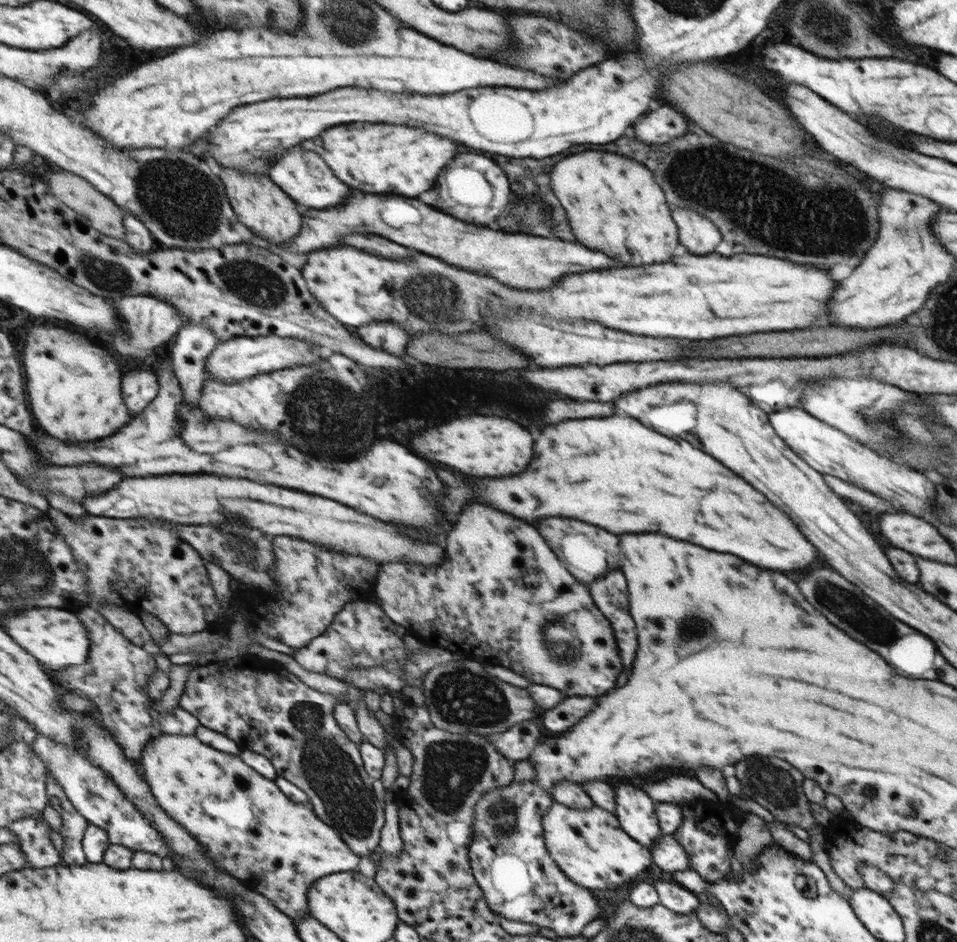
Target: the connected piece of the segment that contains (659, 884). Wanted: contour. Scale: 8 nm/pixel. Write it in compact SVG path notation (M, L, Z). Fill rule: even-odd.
M659 880L654 882L653 888L657 891L658 903L676 913L693 913L703 901L701 896L677 883Z

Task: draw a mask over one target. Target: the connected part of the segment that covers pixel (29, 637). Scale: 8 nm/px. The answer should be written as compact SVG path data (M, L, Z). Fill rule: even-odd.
M39 608L33 612L21 612L21 616L9 616L5 620L5 628L13 632L13 638L33 652L43 664L47 664L53 670L61 670L65 666L83 664L89 658L91 652L91 640L89 640L88 628L79 620L77 614L67 612L67 609Z

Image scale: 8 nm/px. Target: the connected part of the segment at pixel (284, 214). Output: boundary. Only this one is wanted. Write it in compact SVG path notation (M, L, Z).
M218 163L215 164L215 167L225 184L229 200L232 201L237 216L255 233L263 235L267 241L277 246L287 243L291 237L301 233L304 223L304 218L301 216L303 214L302 207L270 175L245 173L245 171L239 171L237 167L225 167Z

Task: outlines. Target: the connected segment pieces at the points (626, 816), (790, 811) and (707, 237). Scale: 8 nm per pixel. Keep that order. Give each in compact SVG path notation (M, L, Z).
M631 783L611 784L616 793L616 811L620 827L645 848L661 836L656 818L655 801Z
M747 756L739 760L735 766L735 778L741 783L742 792L747 798L757 801L779 823L799 826L805 831L816 824L809 812L808 801L802 790L803 776L791 764L779 758L769 758L769 772L767 772L767 756Z
M673 208L673 220L677 220L677 228L681 228L681 244L691 254L709 254L721 238L717 228L693 210Z

